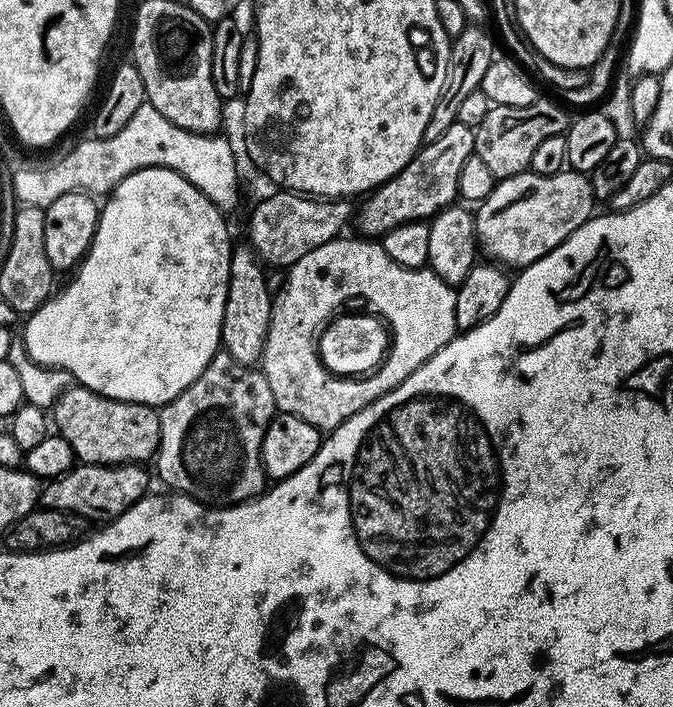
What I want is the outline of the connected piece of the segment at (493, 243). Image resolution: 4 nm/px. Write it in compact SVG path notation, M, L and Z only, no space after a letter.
M530 170L520 172L505 180L497 180L494 190L475 209L476 243L479 251L483 255L484 252L488 255L485 257L489 261L507 266L509 269L513 268L512 270L519 270L550 254L554 246L562 246L562 242L566 242L566 238L570 238L570 234L578 230L578 226L592 219L597 211L596 207L598 201L592 189L592 181L583 172L565 170L549 176L534 174Z

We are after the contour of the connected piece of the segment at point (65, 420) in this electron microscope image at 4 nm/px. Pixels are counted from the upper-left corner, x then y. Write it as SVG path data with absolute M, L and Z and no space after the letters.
M73 386L61 393L50 408L50 420L59 436L70 442L81 464L144 464L155 457L160 446L160 418L153 405L106 398L88 388Z

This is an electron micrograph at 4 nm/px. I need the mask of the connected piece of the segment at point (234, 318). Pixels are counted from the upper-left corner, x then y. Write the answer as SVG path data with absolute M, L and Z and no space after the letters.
M237 243L232 250L230 258L230 282L226 290L226 310L222 310L222 330L220 331L220 342L223 351L229 352L235 360L256 366L260 363L260 355L264 352L266 334L270 330L270 314L272 313L273 293L266 286L266 268L256 251L247 243Z

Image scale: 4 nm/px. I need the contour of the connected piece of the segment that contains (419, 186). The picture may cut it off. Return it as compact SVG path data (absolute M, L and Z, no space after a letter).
M456 123L450 126L450 130L446 130L446 134L442 134L442 138L438 138L438 142L430 142L424 144L416 157L404 167L400 173L394 178L390 178L385 184L378 188L372 189L363 197L362 203L359 205L358 211L354 216L355 227L360 227L365 237L382 238L390 230L394 230L394 226L402 226L408 224L412 220L431 221L432 217L437 216L444 208L451 208L458 200L458 173L462 170L466 158L474 155L476 150L476 133L474 129L465 124Z

